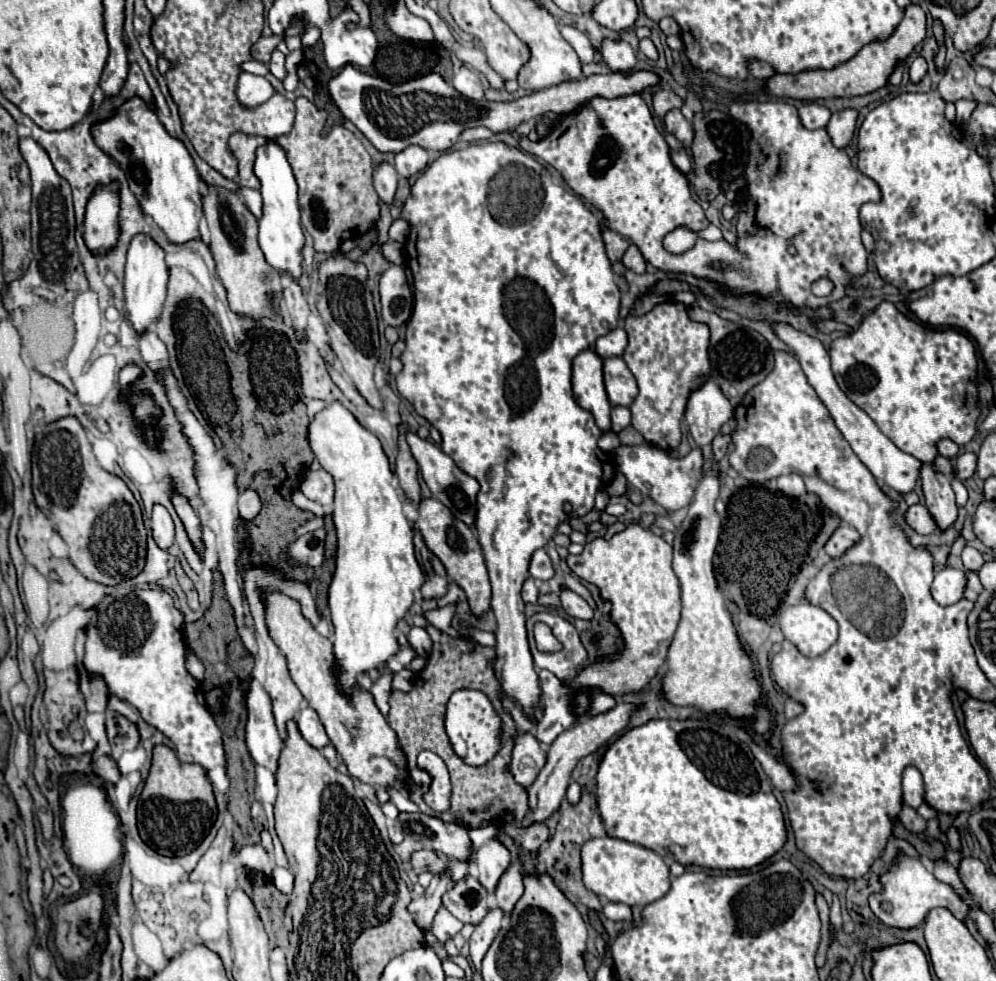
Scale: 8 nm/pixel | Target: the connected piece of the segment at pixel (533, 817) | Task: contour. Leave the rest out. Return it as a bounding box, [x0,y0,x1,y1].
[522,704,632,826]

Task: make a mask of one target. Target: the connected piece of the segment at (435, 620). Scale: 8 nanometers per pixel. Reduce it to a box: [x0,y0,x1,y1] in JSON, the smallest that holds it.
[424,606,458,634]

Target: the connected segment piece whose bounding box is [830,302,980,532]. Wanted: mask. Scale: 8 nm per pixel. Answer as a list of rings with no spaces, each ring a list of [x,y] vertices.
[[[882,302],[860,328],[832,342],[832,370],[840,390],[862,408],[902,452],[922,460],[920,480],[930,510],[940,532],[954,526],[958,508],[948,476],[936,474],[930,462],[936,456],[936,442],[950,438],[966,444],[976,434],[980,414],[976,390],[976,350],[966,334],[954,328],[934,330],[896,310],[892,302]]]

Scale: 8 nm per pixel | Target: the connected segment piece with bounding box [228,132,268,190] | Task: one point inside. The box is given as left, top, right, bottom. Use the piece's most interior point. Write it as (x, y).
(243, 147)

